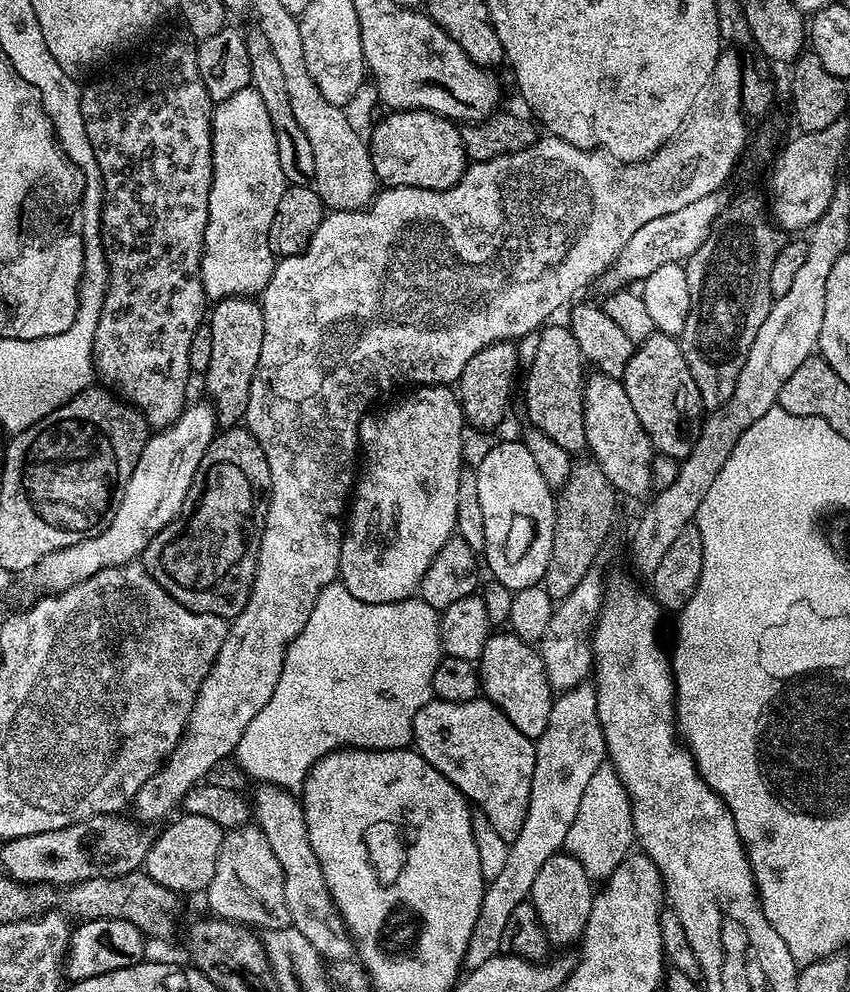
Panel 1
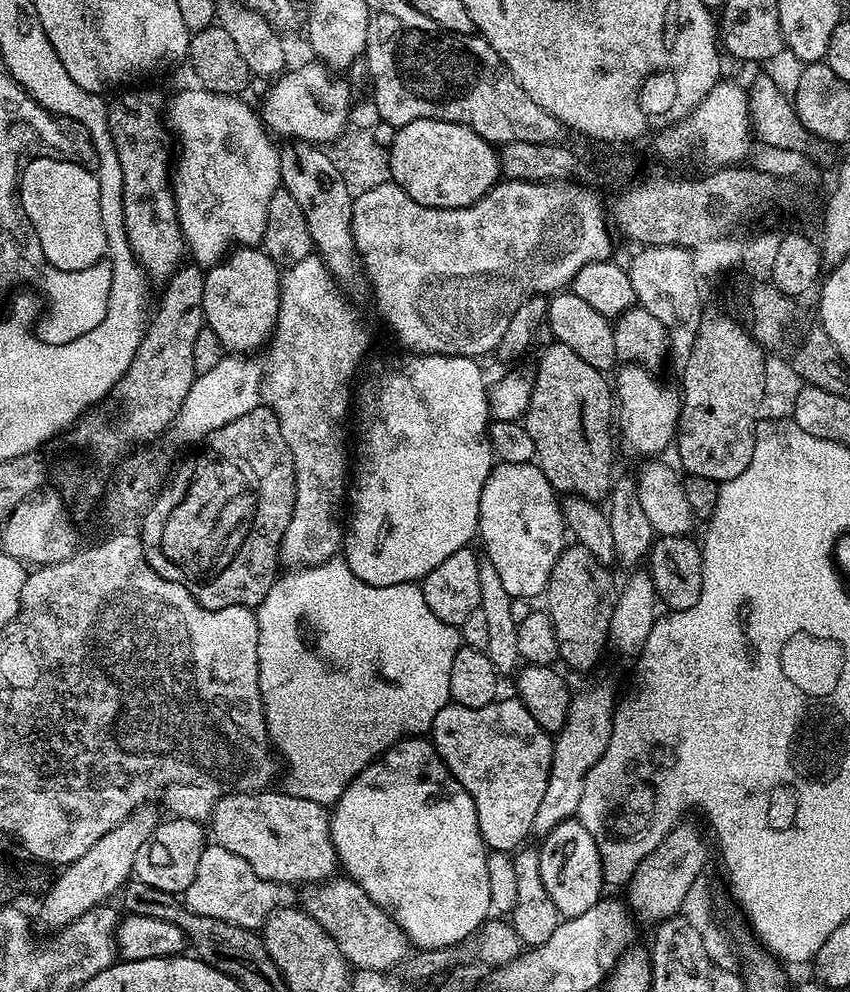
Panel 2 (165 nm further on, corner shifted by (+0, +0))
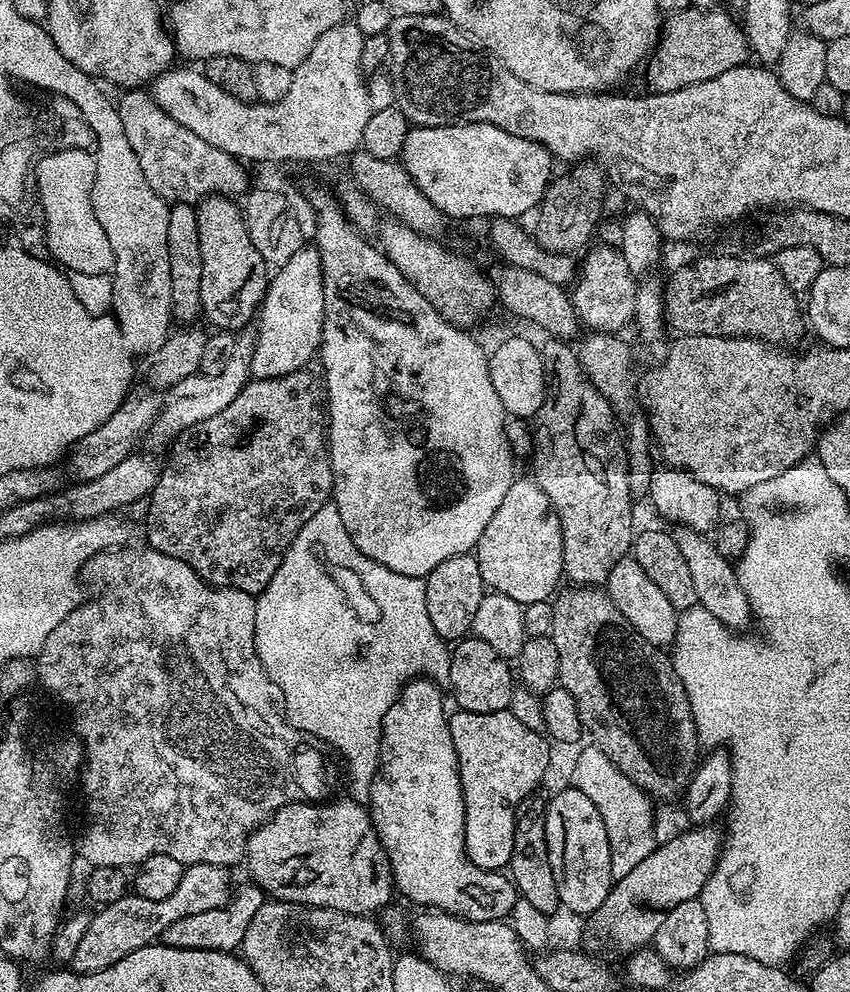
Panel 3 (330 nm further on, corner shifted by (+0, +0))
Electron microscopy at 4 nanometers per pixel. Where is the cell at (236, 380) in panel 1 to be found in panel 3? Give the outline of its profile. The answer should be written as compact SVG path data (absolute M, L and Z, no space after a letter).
M208 196L195 205L198 218L198 242L202 246L202 298L200 310L203 319L208 319L216 330L245 329L251 318L257 313L268 292L270 265L258 254L254 242L250 242L250 230L246 230L246 222L241 205L227 196Z

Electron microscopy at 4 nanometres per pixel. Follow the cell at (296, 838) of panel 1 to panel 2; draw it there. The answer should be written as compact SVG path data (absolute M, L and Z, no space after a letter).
M340 874L319 884L308 884L304 890L300 896L301 901L299 900L304 912L310 914L310 918L314 918L314 922L318 922L318 926L322 926L326 934L330 934L330 938L334 938L338 950L342 950L353 969L389 973L410 955L408 935L398 926L398 922L394 922L392 915L384 912L382 906L378 906L378 902L374 902L374 898L370 898L370 894L366 894L366 890L348 879L347 875Z

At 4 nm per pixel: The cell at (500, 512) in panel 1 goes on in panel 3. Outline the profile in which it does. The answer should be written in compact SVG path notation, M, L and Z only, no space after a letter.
M513 479L510 490L506 490L498 510L494 510L494 518L486 522L486 530L482 530L482 538L478 538L474 555L478 562L478 570L482 570L485 589L506 594L506 598L514 598L514 602L523 605L553 599L554 593L561 587L559 584L564 570L562 526L556 507L552 505L550 498L546 498L535 479Z

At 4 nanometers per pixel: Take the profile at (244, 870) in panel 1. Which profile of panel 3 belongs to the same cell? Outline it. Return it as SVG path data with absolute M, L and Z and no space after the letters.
M190 864L182 874L174 894L166 898L142 898L126 894L118 902L103 905L93 915L89 929L78 943L70 965L73 972L101 972L114 962L134 954L147 944L155 944L167 927L174 926L178 918L190 918L190 914L203 914L206 910L228 907L228 900L234 891L234 883L228 877L229 869L218 864Z

